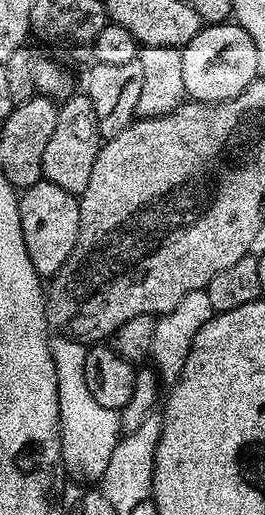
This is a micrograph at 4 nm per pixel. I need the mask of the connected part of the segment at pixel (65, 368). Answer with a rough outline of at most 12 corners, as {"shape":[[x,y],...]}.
{"shape":[[49,344],[70,476],[100,480],[122,439],[87,389],[87,347]]}

